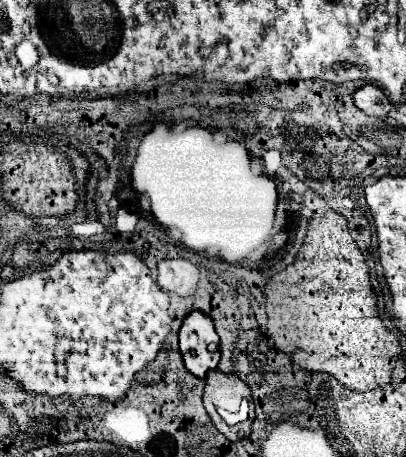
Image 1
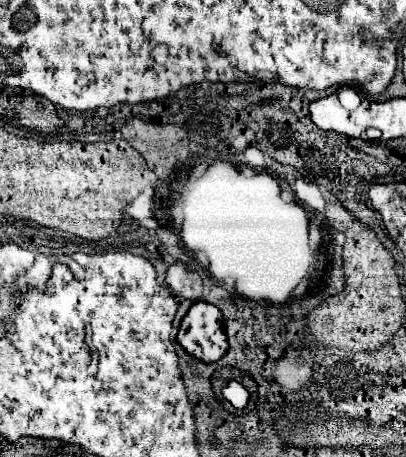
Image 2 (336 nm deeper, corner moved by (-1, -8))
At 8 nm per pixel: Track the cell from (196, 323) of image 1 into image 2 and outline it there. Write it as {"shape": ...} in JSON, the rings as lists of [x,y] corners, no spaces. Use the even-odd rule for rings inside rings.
{"shape":[[[195,302],[181,320],[177,342],[203,362],[217,362],[229,350],[221,310],[209,302]]]}

